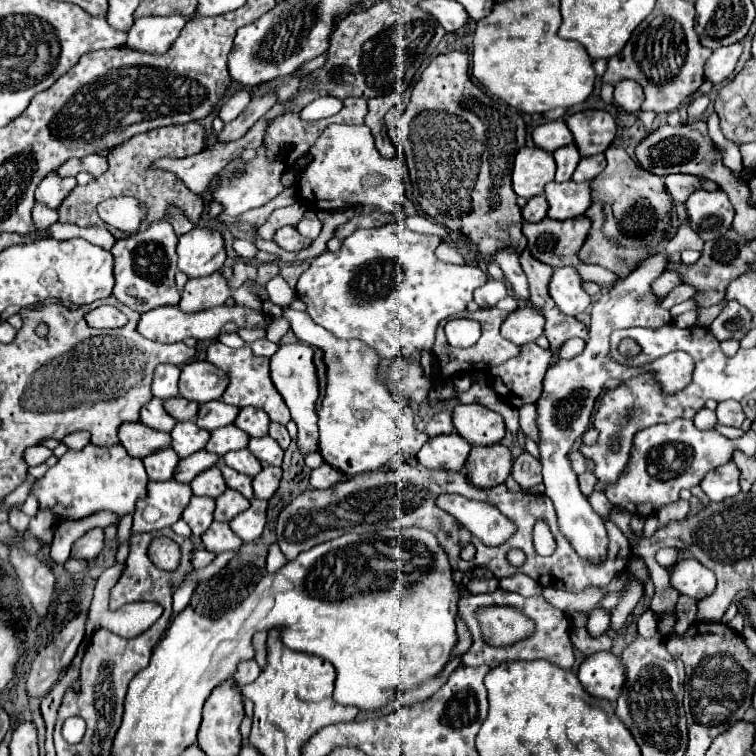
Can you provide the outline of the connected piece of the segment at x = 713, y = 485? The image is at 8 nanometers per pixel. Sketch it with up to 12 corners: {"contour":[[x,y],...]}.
{"contour":[[730,460],[700,482],[712,502],[740,492],[740,474]]}

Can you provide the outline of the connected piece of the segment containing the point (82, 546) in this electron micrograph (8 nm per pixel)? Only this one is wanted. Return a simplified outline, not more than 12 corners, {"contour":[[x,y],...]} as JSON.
{"contour":[[92,528],[74,542],[72,556],[94,560],[104,548],[104,530]]}

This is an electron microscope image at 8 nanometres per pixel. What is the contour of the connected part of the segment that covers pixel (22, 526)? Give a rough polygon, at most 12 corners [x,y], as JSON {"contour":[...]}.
{"contour":[[22,504],[8,508],[10,526],[24,532],[30,516],[20,510]]}

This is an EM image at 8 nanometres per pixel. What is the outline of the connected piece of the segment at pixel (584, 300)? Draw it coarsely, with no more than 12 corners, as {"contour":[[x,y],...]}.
{"contour":[[558,268],[550,296],[566,316],[590,306],[574,268]]}

